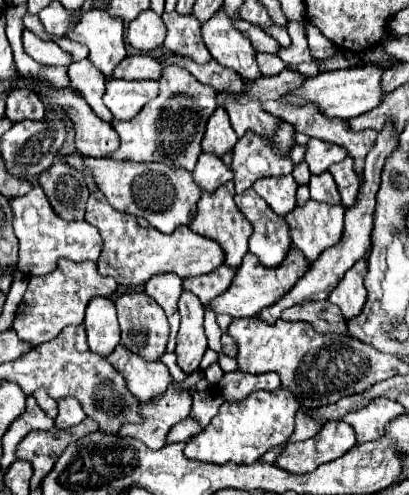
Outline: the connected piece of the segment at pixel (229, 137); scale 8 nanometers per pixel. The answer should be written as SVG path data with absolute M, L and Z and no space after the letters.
M216 107L216 111L210 115L210 119L206 123L206 133L202 139L202 151L222 157L226 151L230 151L236 145L236 141L238 141L238 135L230 127L226 109Z

